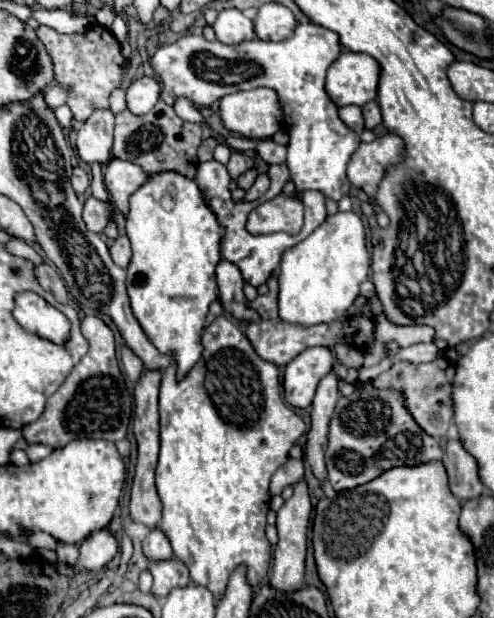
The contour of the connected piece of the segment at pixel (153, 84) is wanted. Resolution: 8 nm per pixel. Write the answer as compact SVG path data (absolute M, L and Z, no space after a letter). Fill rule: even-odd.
M140 78L134 80L126 90L126 102L128 108L134 114L146 114L160 98L160 84L154 78Z

